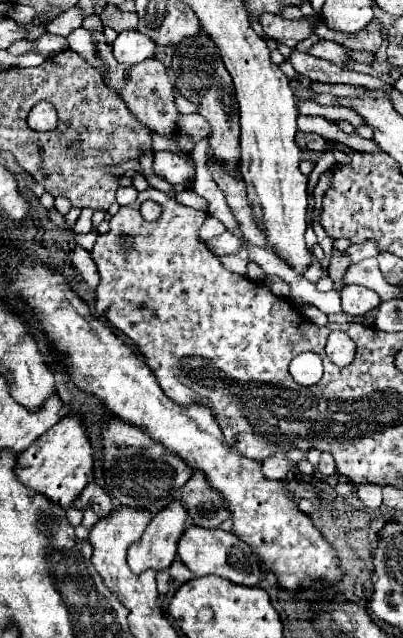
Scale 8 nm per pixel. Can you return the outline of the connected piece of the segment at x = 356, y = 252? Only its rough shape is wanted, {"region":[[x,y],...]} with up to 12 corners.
{"region":[[371,241],[351,245],[345,255],[351,263],[375,257],[377,245]]}

